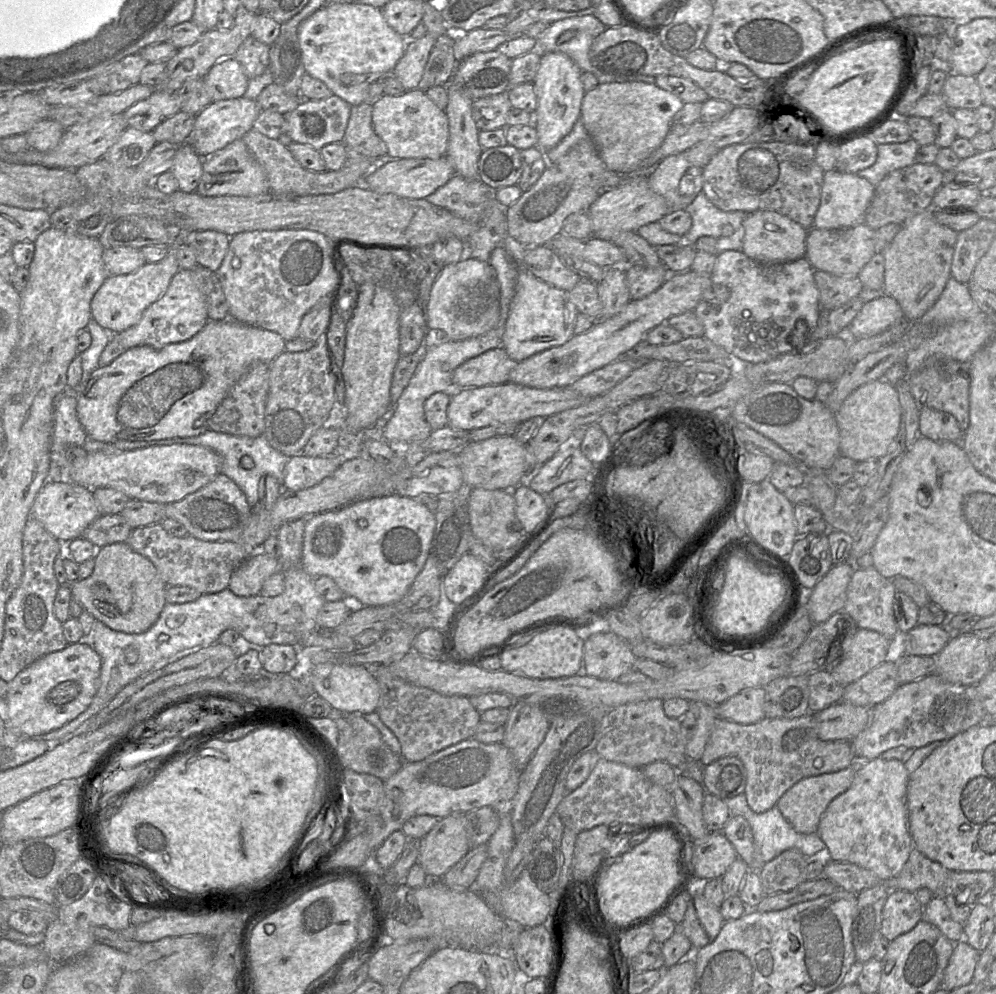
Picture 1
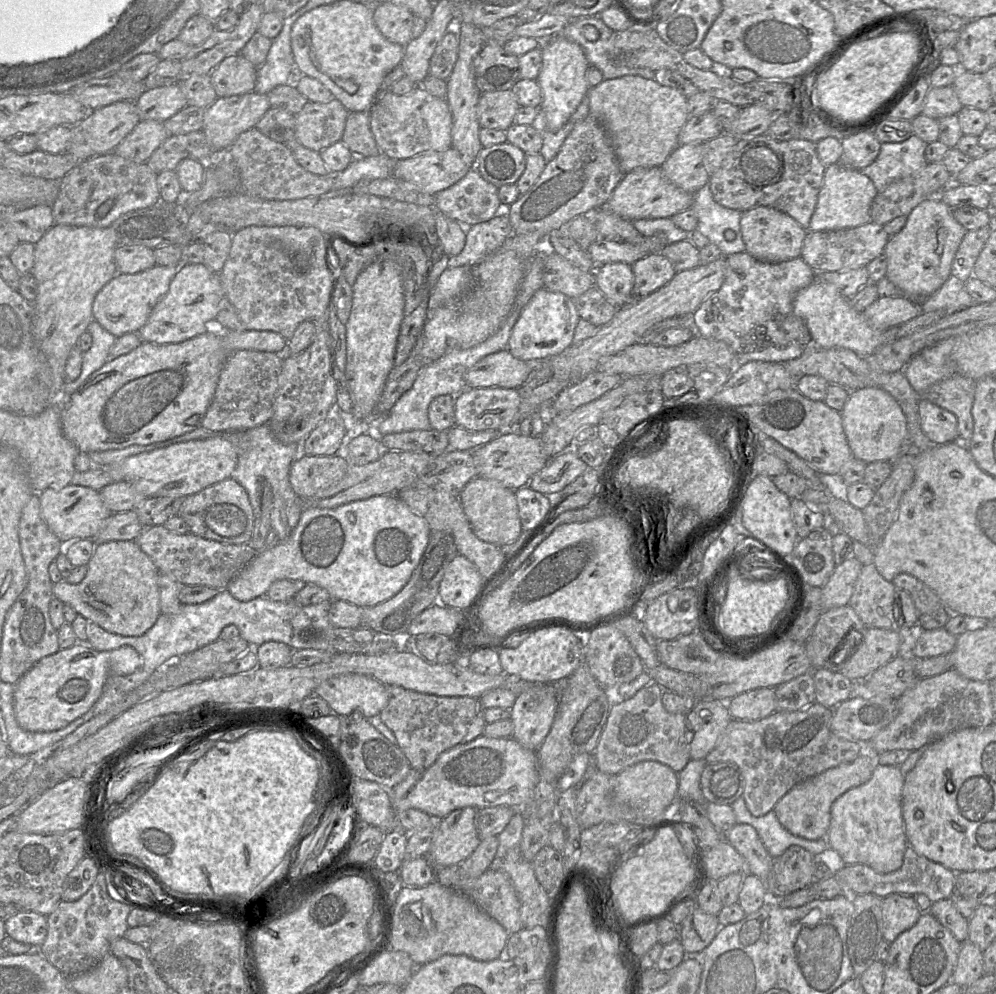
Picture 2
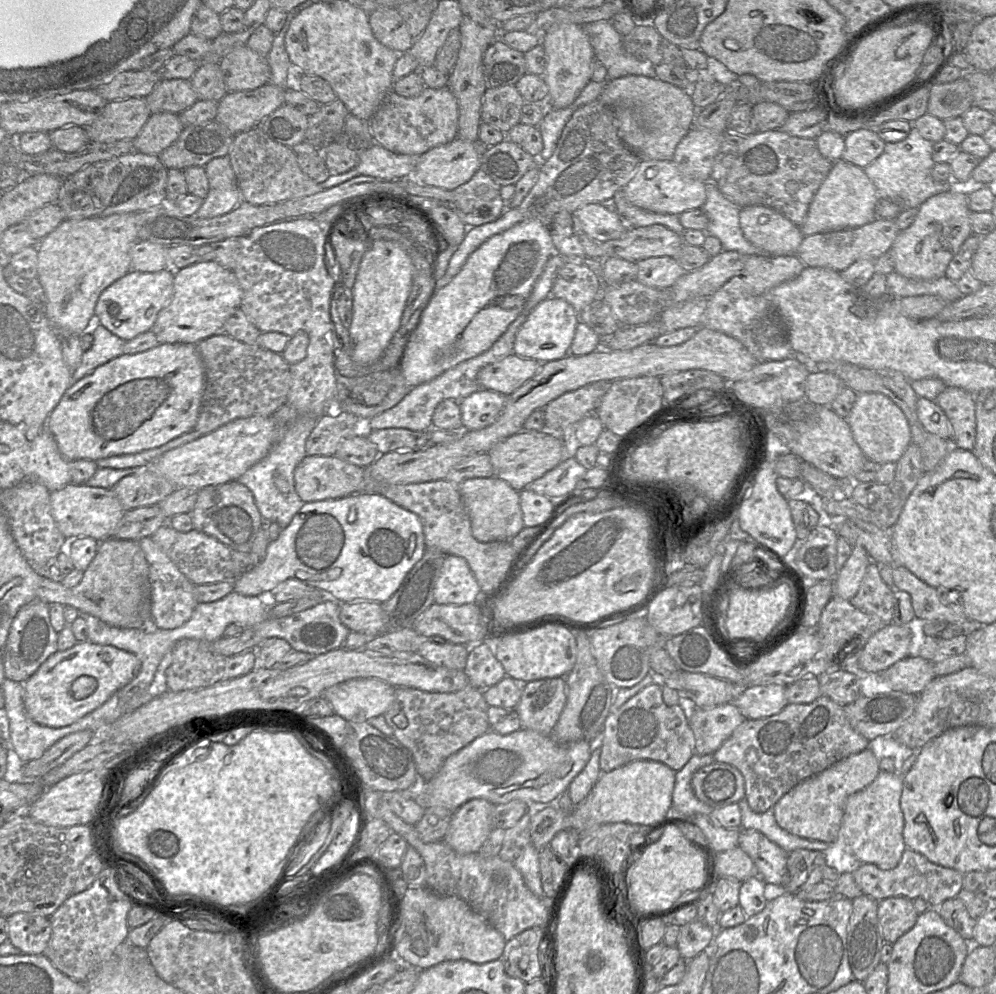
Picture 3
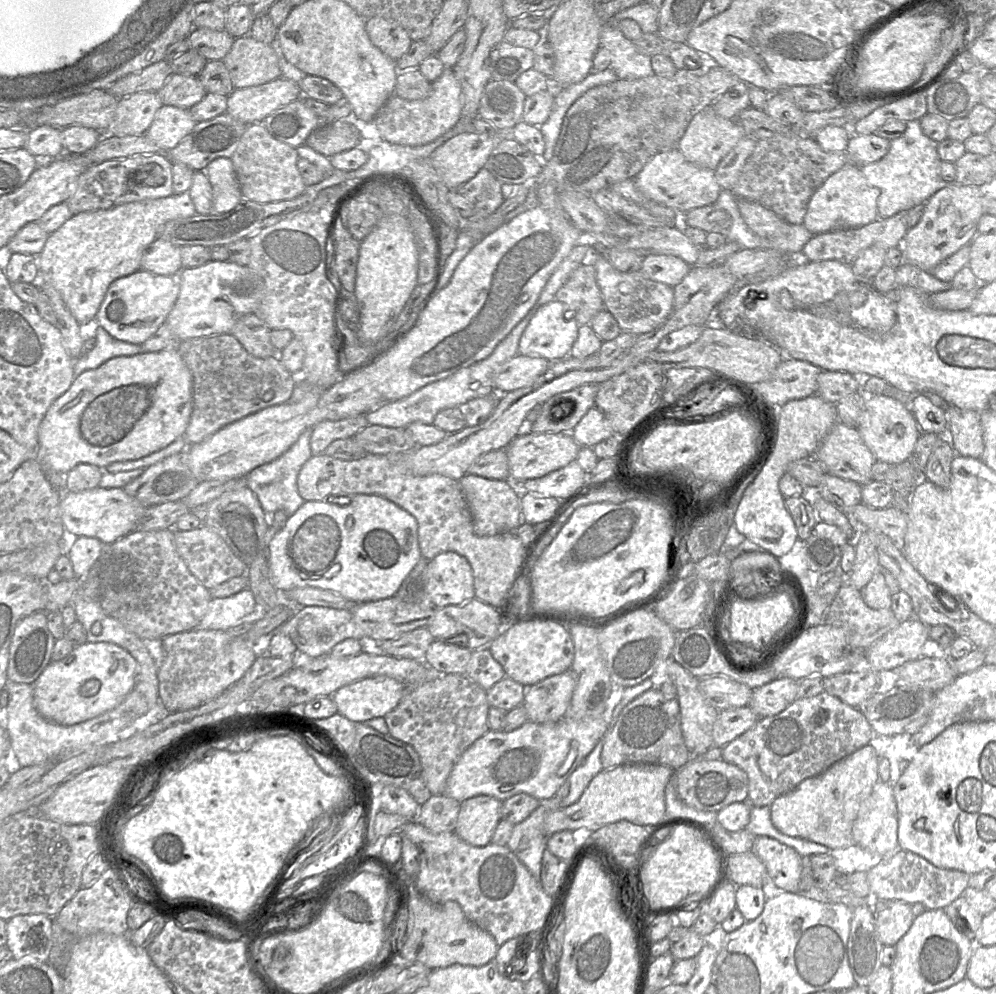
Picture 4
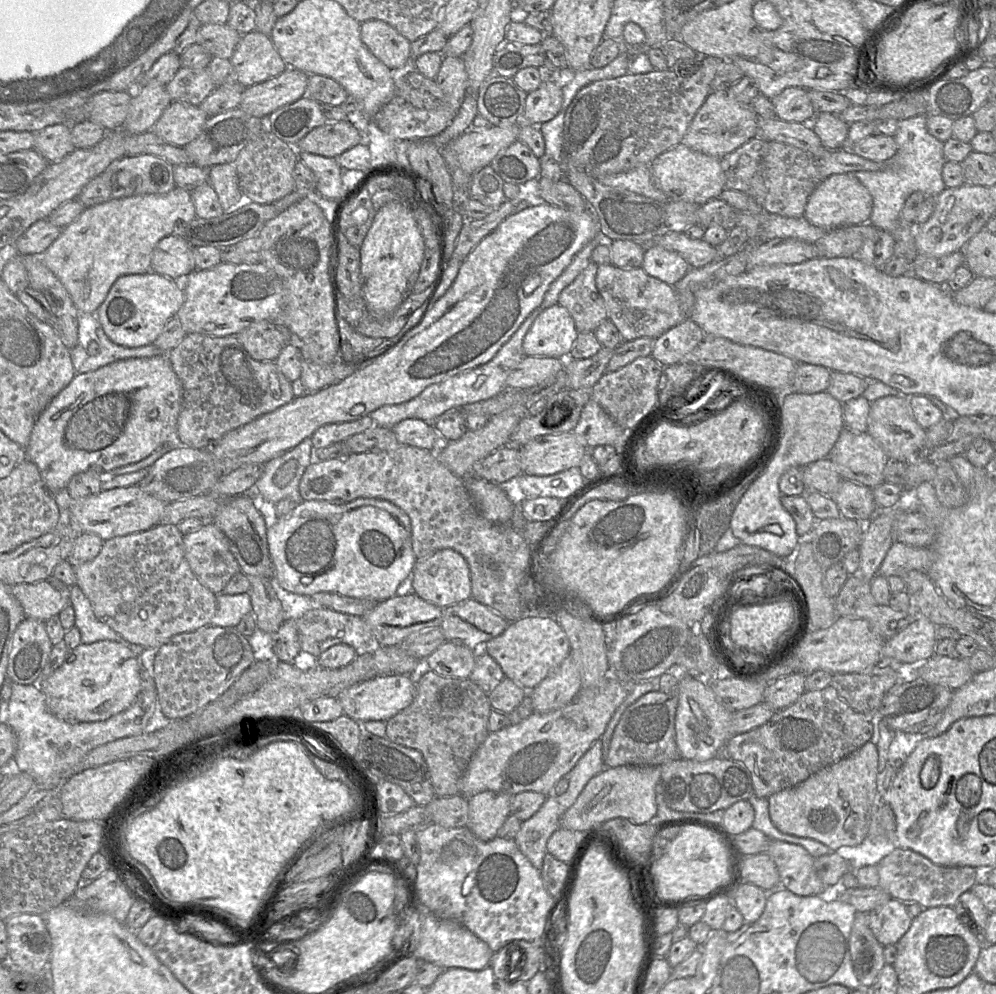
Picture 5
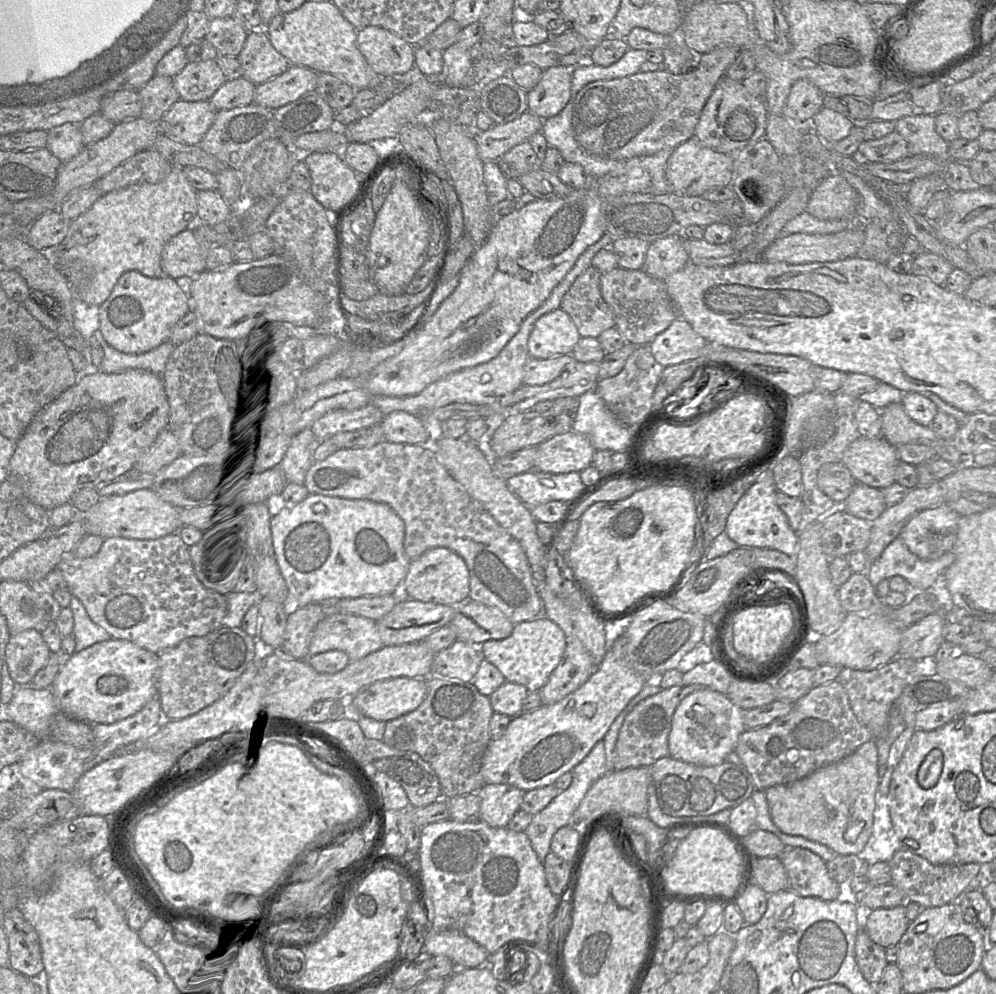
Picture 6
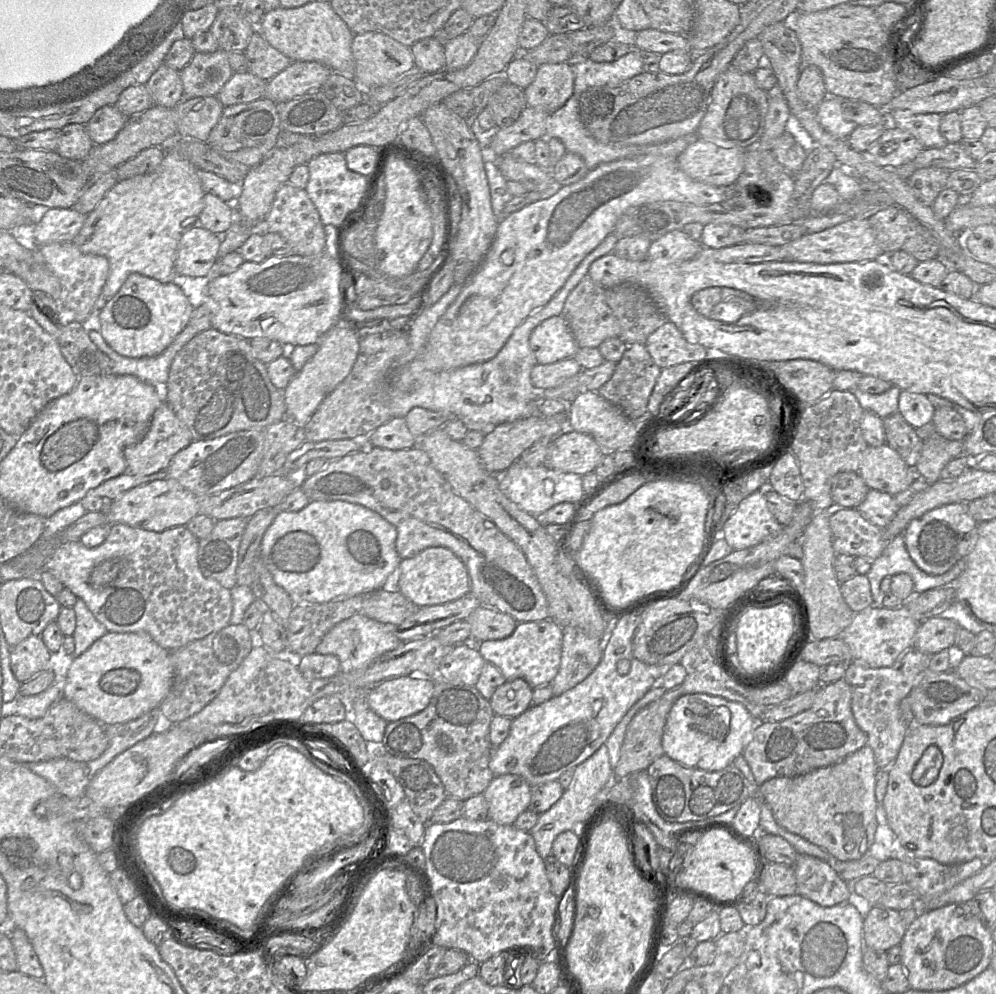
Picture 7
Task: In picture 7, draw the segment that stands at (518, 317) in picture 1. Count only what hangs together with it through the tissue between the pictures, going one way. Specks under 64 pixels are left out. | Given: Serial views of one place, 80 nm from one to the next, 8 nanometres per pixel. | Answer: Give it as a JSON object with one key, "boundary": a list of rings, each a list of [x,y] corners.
{"boundary":[[[562,315],[541,322],[531,333],[529,344],[538,364],[572,358],[578,351],[574,335]]]}

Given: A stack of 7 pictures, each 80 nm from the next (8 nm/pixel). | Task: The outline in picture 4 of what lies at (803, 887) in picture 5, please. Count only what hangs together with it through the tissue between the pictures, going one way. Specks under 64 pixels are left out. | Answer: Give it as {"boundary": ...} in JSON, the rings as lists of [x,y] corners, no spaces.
{"boundary":[[[765,836],[756,837],[753,852],[765,865],[769,878],[786,892],[800,893],[802,857],[791,847]]]}

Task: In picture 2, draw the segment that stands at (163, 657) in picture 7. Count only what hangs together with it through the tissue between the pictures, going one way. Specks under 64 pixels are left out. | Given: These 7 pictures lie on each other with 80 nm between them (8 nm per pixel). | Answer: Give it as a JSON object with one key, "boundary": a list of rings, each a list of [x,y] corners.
{"boundary":[[[87,641],[43,657],[15,684],[14,712],[21,728],[31,732],[55,731],[85,714],[99,699],[109,674],[130,675],[142,666],[141,655],[130,646],[98,651]]]}

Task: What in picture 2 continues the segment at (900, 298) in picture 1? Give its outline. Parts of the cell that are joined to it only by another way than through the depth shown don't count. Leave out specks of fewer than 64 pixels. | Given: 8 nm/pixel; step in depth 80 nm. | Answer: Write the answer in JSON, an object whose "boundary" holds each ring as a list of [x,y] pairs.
{"boundary":[[[939,197],[917,205],[900,232],[889,238],[883,254],[887,260],[886,277],[908,297],[925,299],[950,277],[951,265],[967,230],[954,218],[953,209]]]}

